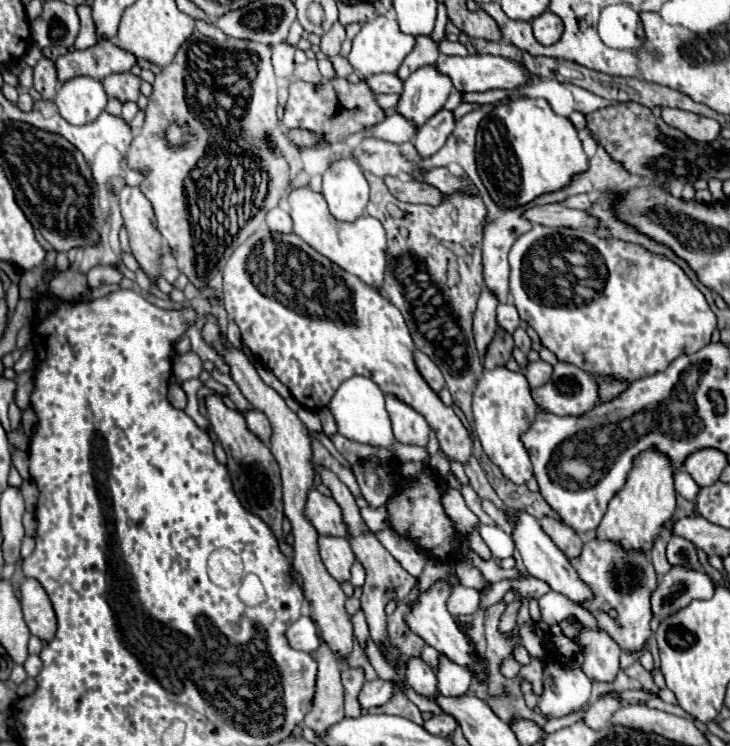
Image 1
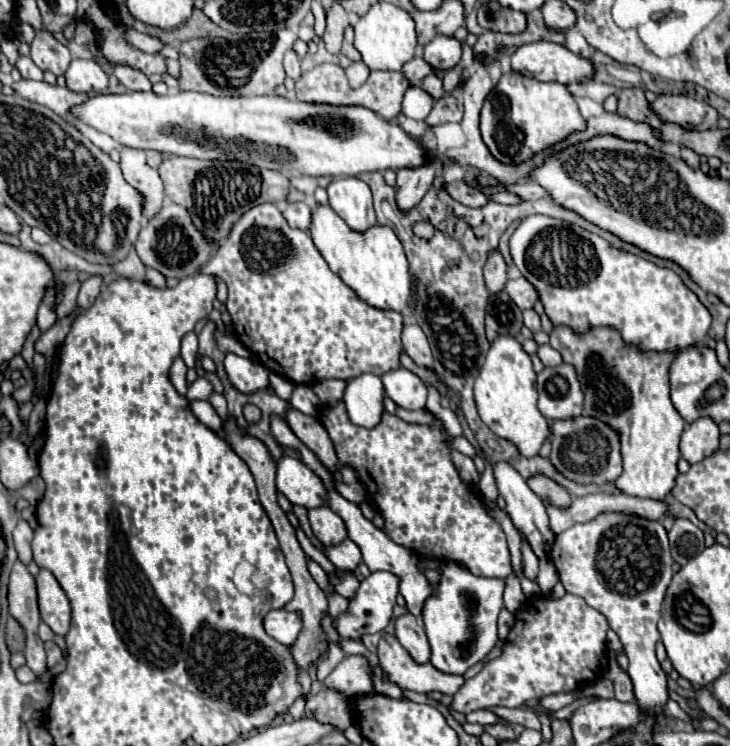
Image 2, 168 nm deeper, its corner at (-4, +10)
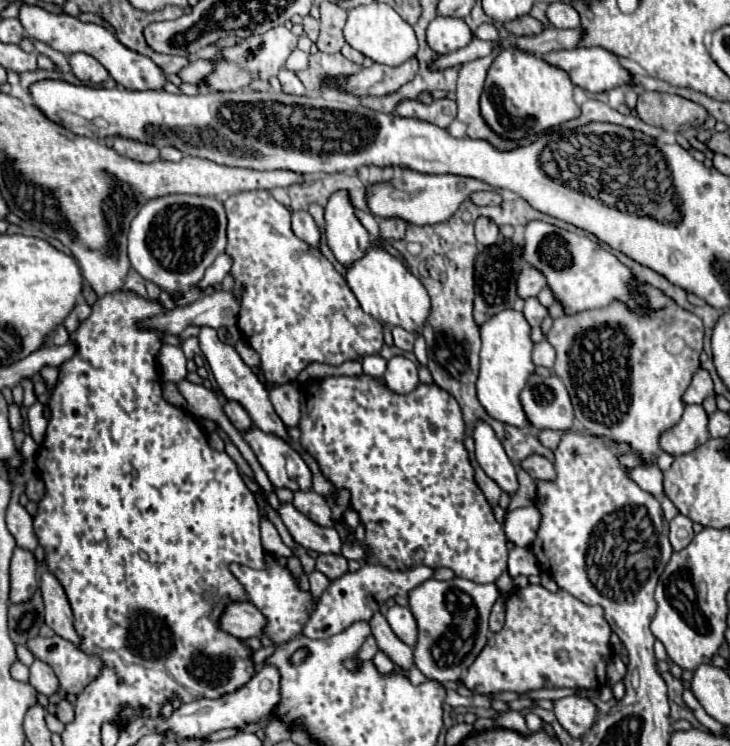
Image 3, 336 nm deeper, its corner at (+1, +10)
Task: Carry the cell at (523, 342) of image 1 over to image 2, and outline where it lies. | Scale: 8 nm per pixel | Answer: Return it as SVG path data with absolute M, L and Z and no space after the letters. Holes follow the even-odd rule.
M533 308L523 312L523 322L525 322L525 326L527 326L531 332L539 332L539 330L541 330L541 320L539 320L539 314L537 314Z

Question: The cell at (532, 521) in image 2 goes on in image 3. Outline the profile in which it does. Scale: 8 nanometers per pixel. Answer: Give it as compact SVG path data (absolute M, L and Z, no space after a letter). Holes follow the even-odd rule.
M478 422L472 432L472 438L476 442L476 460L480 468L502 488L502 492L514 496L518 490L516 468L506 456L494 430L488 424Z

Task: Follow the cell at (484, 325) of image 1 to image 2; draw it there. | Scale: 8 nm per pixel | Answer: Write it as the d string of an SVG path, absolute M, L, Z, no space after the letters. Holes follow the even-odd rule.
M495 248L489 252L487 264L485 264L485 284L489 288L489 292L495 294L495 290L503 290L505 288L505 260L501 256L501 252Z

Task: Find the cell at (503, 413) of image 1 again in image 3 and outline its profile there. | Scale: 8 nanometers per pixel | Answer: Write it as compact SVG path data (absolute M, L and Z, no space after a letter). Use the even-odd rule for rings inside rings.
M502 310L500 314L492 316L480 328L482 334L482 352L480 352L480 374L476 380L476 396L486 410L486 414L502 424L528 428L526 412L520 404L522 386L526 386L530 374L534 372L532 362L532 340L530 340L530 326L520 312Z

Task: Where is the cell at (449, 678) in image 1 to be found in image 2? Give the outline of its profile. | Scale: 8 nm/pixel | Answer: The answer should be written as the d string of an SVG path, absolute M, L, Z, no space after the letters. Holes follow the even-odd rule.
M445 562L441 568L441 582L435 588L435 592L425 600L423 604L423 624L425 624L425 632L429 638L429 646L431 646L431 664L437 670L443 670L447 674L465 674L467 668L475 666L477 662L481 662L497 644L497 616L503 608L503 590L505 590L505 580L501 578L479 578L473 576L465 566L459 566L455 562Z

